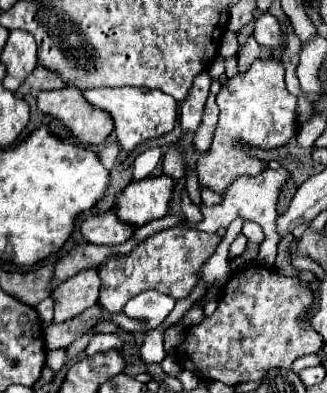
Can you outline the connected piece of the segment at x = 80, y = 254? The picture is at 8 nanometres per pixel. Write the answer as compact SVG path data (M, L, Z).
M131 237L125 245L115 245L115 247L103 247L103 245L91 245L91 243L85 243L85 245L79 245L75 247L73 251L69 251L67 257L59 259L57 261L57 267L55 267L55 281L53 281L53 287L57 287L61 281L73 277L75 273L83 271L83 269L97 269L99 265L103 265L103 261L113 255L113 253L129 253L133 247L137 247L139 243L135 241L135 237Z

